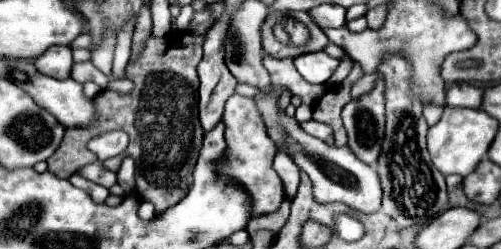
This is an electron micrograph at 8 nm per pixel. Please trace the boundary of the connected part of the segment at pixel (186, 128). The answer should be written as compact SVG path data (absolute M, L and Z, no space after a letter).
M171 32L167 36L175 38L149 38L145 42L141 58L135 64L127 64L127 78L135 82L135 90L131 94L117 94L111 90L99 92L93 98L99 122L83 130L65 130L61 146L49 158L51 174L59 178L69 178L81 166L91 164L95 160L95 154L87 148L89 140L103 134L105 128L121 128L129 134L131 142L121 158L109 158L103 162L103 166L117 172L123 158L131 156L137 164L137 198L141 202L153 202L157 216L179 202L179 180L191 180L191 170L199 156L205 134L197 110L197 64L203 56L203 36L193 36L185 32Z

